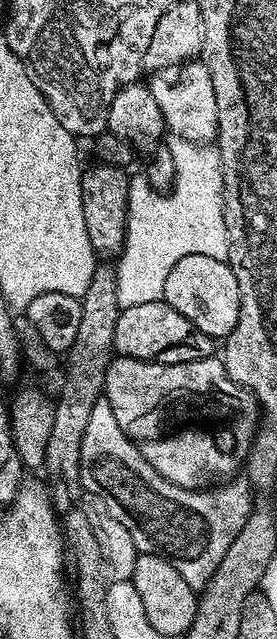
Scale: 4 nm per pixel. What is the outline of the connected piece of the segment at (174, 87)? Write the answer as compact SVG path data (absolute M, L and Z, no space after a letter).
M195 58L185 64L168 66L149 77L148 87L167 129L174 136L182 136L193 144L210 144L218 138L218 115L216 114L216 90L212 90L212 78L208 66Z

